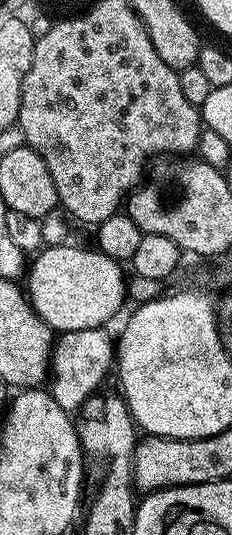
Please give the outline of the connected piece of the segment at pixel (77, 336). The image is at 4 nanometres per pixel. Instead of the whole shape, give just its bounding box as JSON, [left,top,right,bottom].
[48,329,116,412]

